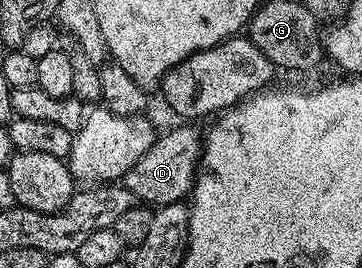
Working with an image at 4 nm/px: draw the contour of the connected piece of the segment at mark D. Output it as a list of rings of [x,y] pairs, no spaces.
[[[182,123],[179,129],[170,129],[166,134],[155,136],[152,147],[136,159],[136,163],[124,174],[124,186],[132,195],[142,203],[150,207],[159,205],[171,205],[177,201],[185,202],[189,198],[193,188],[194,179],[200,168],[200,133],[193,129],[193,124]]]

